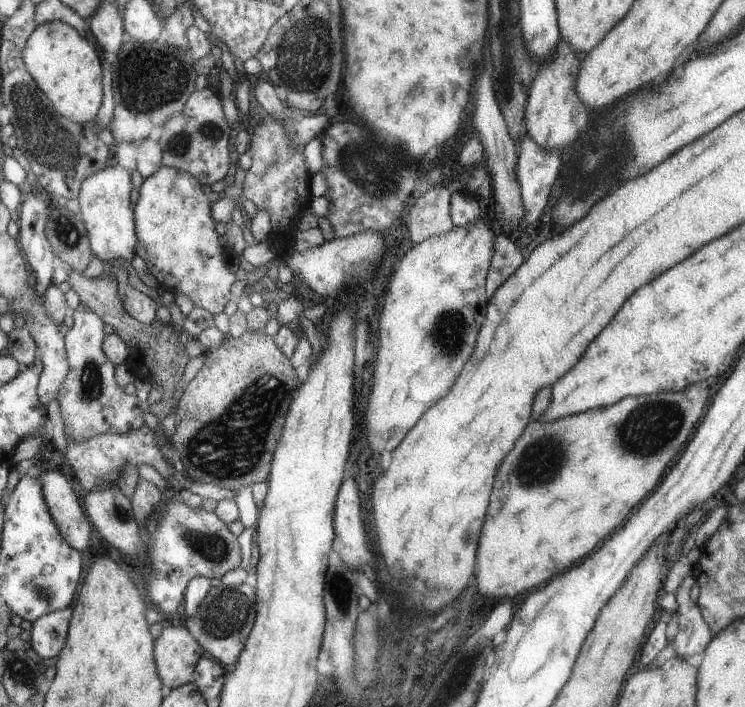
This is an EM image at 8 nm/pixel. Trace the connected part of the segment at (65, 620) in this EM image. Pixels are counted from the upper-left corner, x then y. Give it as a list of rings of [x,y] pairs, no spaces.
[[[71,606],[46,614],[33,623],[29,643],[41,659],[54,658],[62,653],[73,616]]]

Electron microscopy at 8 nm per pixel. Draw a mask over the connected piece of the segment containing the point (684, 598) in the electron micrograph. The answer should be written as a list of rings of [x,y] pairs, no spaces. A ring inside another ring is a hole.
[[[688,574],[675,594],[679,604],[676,611],[678,633],[672,644],[676,649],[676,656],[684,660],[694,654],[704,652],[713,637],[709,624],[704,620],[701,610],[690,596],[690,590],[696,582],[693,574]]]

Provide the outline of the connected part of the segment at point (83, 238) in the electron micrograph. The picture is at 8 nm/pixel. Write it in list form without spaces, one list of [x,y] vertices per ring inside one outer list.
[[[54,204],[45,225],[54,255],[65,267],[82,274],[91,262],[93,254],[80,213],[74,214],[64,205]]]

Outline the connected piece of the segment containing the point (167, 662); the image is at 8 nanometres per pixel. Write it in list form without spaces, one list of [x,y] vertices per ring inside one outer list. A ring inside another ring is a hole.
[[[166,621],[155,649],[164,686],[174,689],[189,683],[204,655],[203,648],[186,626]]]

